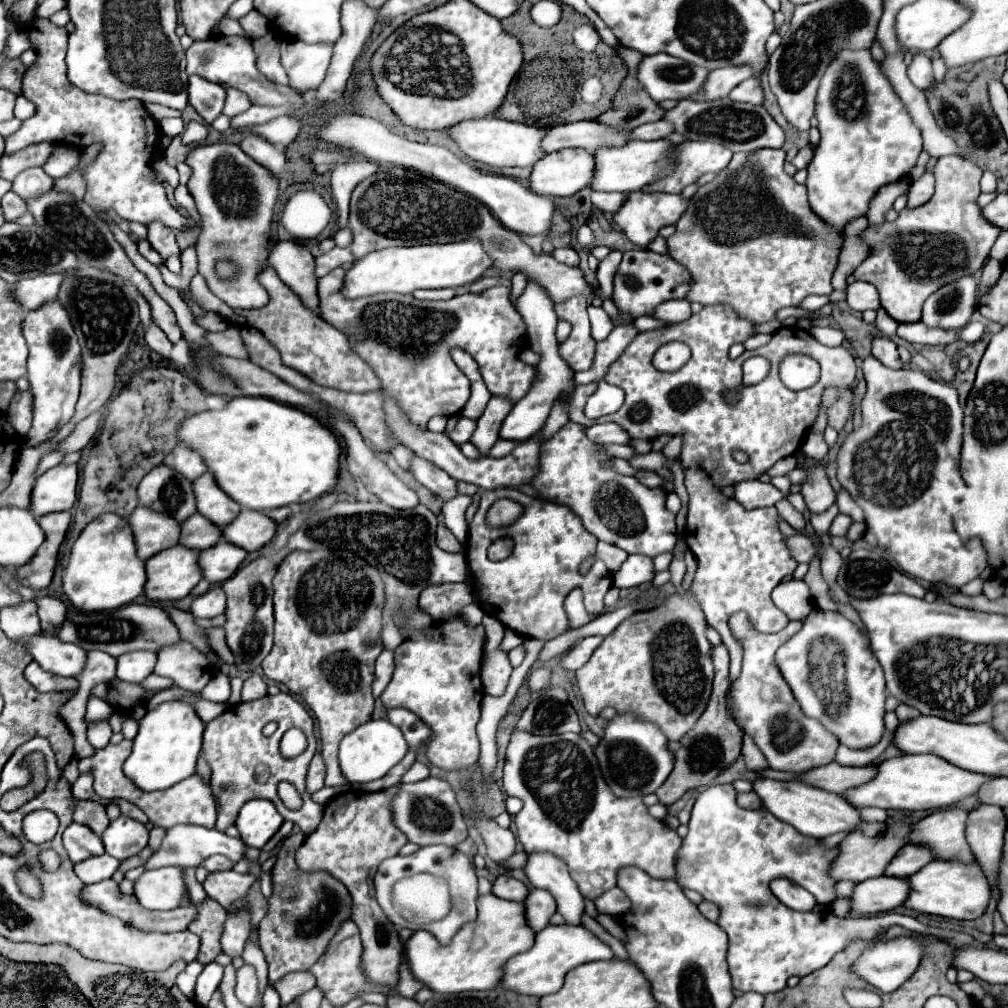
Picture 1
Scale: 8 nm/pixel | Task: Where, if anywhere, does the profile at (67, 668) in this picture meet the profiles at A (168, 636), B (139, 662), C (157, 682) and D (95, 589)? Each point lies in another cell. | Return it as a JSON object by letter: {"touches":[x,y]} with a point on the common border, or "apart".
{"A":{"touches":[72,643]},"B":"apart","C":"apart","D":"apart"}

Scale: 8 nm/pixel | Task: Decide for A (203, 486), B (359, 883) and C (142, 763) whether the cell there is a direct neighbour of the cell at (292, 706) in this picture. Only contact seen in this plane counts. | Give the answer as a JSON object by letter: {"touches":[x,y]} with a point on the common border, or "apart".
{"A":"apart","B":{"touches":[318,823]},"C":{"touches":[202,739]}}

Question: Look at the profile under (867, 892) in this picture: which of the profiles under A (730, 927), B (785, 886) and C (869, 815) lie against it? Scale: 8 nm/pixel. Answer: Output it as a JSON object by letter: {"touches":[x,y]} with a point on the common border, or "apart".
{"A":{"touches":[872,914]},"B":"apart","C":"apart"}

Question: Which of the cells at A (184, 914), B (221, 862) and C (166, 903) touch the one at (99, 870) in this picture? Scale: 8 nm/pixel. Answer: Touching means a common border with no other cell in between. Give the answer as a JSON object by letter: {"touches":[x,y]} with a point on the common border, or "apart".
{"A":{"touches":[98,881]},"B":"apart","C":"apart"}

